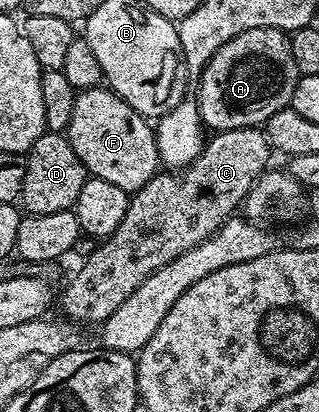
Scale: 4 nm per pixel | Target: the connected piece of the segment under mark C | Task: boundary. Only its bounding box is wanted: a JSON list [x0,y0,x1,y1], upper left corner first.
[58,127,269,325]

